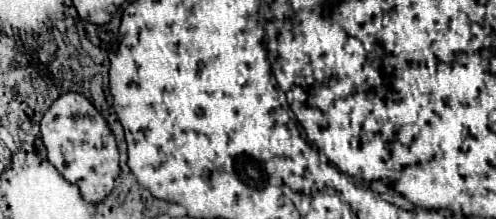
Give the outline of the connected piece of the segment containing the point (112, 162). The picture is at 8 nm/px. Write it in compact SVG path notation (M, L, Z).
M77 92L59 96L41 120L41 140L49 152L49 162L65 180L79 186L85 200L99 202L113 190L113 182L121 172L117 142L105 118L87 96Z

